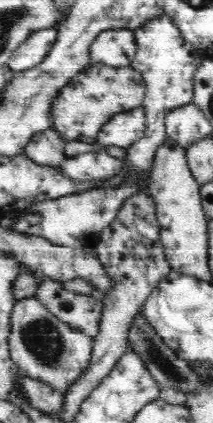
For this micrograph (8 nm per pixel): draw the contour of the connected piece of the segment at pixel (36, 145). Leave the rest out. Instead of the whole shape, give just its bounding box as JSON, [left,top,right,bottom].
[24,128,67,168]

